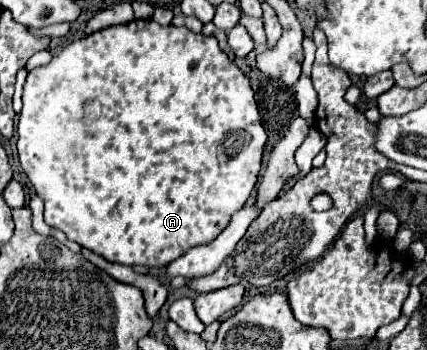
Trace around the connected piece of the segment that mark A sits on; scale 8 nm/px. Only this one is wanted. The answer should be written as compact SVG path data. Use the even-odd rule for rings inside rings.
M153 19L131 21L127 25L113 25L103 31L91 33L79 41L63 47L49 65L29 71L25 91L23 91L23 111L17 123L17 151L19 163L33 183L37 195L45 203L45 223L61 229L71 241L81 247L101 255L111 263L121 265L147 265L165 267L191 247L211 243L229 223L231 215L239 211L255 183L261 169L263 147L267 143L267 133L261 125L261 115L253 97L253 89L243 71L221 51L215 37L197 35L185 27L159 25Z

